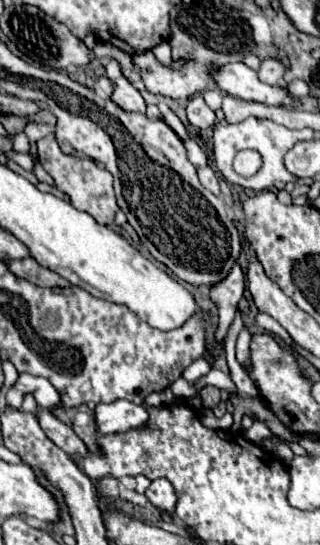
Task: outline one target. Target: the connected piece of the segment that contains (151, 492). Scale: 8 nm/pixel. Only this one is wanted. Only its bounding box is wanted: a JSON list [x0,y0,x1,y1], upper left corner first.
[146,479,178,513]

